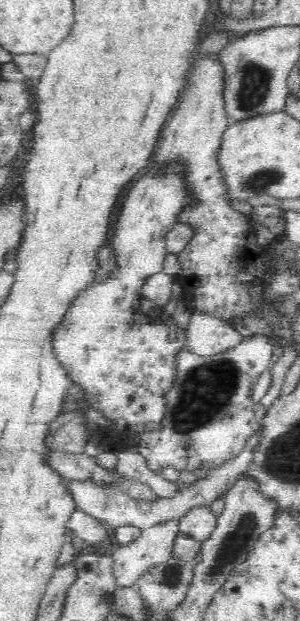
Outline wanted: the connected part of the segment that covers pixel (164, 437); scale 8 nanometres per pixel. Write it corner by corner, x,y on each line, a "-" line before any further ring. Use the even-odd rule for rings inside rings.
253,334
253,335
244,335
243,340
236,344
233,348
228,348
225,352
219,353
215,356
197,356
192,352
188,351
186,345
179,352
177,356
177,376
175,378
174,386
171,386
171,390
167,392
167,404
165,404
165,414
163,416
163,430
161,432
141,432
134,440
139,441
139,448
137,448
137,453
141,454
141,457
145,459
145,465
151,473
160,474
161,470
165,468
173,468
177,472
182,470
187,470
187,472
193,472
194,470
199,470
199,468
209,468
217,469
221,464
224,464
226,461
232,460
233,458
238,458
239,454
243,453
246,450
246,442
259,430
260,424
255,417
253,411
253,401
252,401
252,388
257,382
258,376
264,374
265,370
269,365
269,361
273,355
273,350
279,346
279,342
275,341
272,337
269,337
265,334

